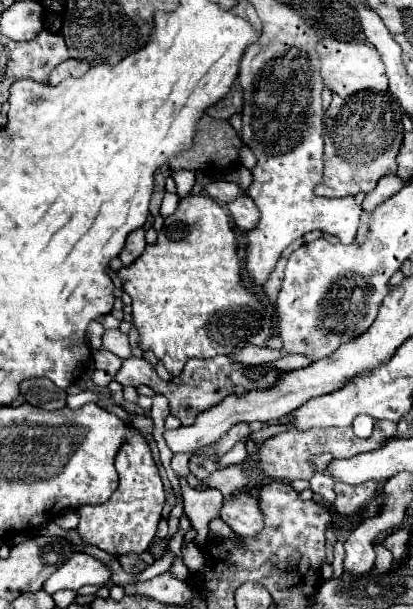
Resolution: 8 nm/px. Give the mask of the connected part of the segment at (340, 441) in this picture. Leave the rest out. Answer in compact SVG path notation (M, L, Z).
M375 423L373 435L369 439L361 439L353 433L353 427L325 427L325 429L309 429L309 431L299 431L291 429L285 433L277 433L275 437L267 439L263 447L259 449L259 469L279 481L293 483L297 479L311 479L315 473L315 465L309 461L313 455L323 455L331 453L333 459L347 459L353 455L359 455L361 451L373 451L379 449L387 443L387 439L381 435L379 425Z

